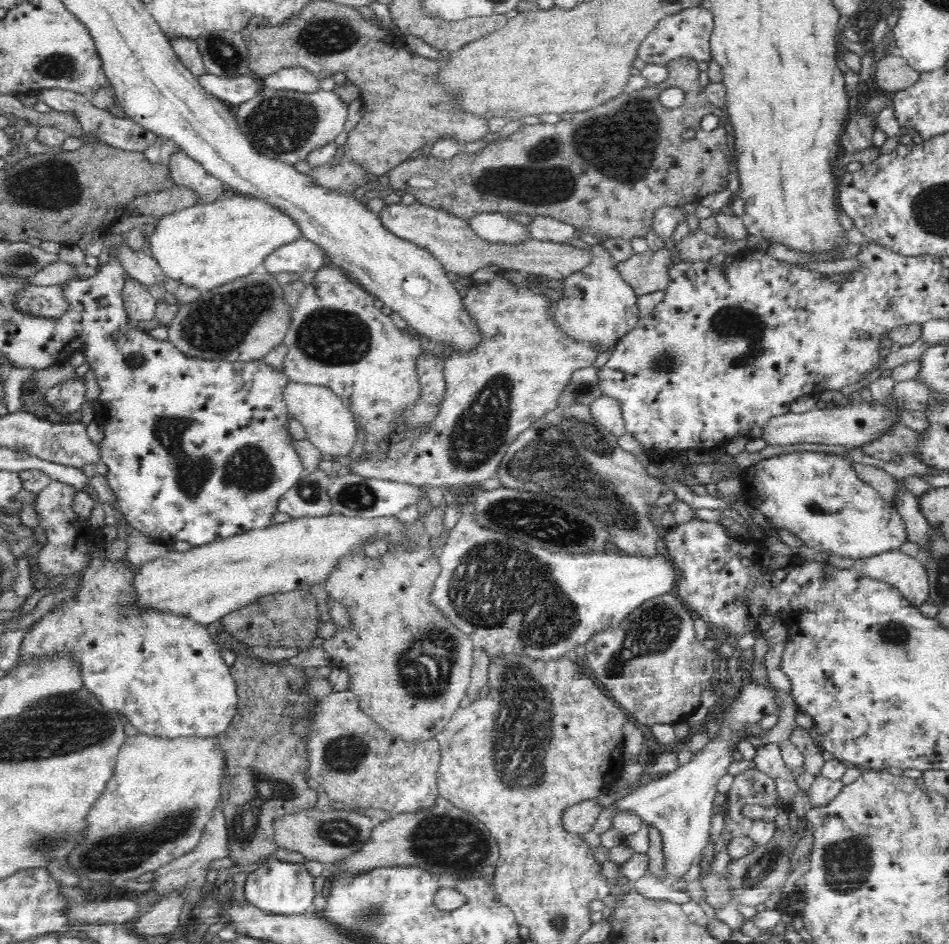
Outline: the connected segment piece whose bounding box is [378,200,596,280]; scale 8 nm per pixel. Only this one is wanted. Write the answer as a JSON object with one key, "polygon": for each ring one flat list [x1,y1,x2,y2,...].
{"polygon":[[418,200,411,205,387,204,378,215,384,228,393,235,429,250,443,264,446,272,455,272,459,276,472,276,480,268,496,265,501,270,512,269,547,280,558,280,592,264,596,258,593,248,582,249,569,243,558,244,534,238,516,247,486,243,485,240,476,236,467,219,426,206]]}

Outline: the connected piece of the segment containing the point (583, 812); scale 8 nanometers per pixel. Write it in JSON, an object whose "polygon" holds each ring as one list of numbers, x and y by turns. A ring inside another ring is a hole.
{"polygon":[[594,799,569,806,562,816,562,829,566,833,583,836,593,829,602,810,598,800]]}

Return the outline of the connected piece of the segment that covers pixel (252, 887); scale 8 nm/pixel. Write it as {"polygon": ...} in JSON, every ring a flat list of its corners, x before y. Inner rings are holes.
{"polygon":[[273,857,247,875,244,892,248,902,268,913,294,916,312,911,314,878,304,864,290,864]]}

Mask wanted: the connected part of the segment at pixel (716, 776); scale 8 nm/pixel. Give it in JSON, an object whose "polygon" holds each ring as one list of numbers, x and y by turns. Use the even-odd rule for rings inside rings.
{"polygon":[[751,681,744,684,739,689,738,698,725,708,722,718,717,721,718,736,714,736,704,748,693,754,688,763,667,775,653,777,645,785,642,784,612,804,614,812,635,813,642,822,660,830,666,869,672,879,668,884,672,887,681,886,681,879,709,843,718,780,728,774,728,766,737,759,739,744,747,741,750,736,750,726,758,726,766,716,778,713,778,697,774,685,770,686,770,683,756,684]]}

